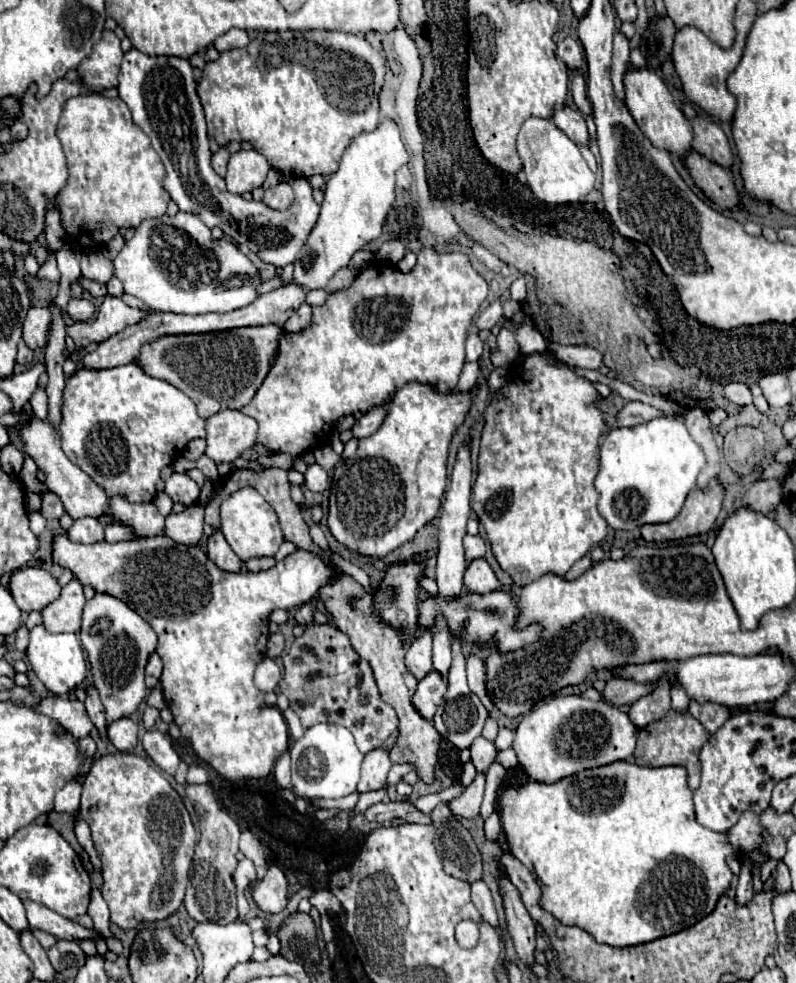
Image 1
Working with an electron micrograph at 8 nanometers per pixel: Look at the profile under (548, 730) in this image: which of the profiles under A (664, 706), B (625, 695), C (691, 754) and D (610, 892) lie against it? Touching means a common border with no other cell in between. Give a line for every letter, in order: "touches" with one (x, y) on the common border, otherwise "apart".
A: touches (632, 721)
B: touches (610, 703)
C: touches (635, 745)
D: touches (576, 772)

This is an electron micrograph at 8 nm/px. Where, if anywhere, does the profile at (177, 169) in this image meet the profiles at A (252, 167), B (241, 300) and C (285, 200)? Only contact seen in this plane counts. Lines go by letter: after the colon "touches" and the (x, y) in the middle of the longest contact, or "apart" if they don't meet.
A: touches (228, 188)
B: touches (197, 216)
C: touches (283, 209)

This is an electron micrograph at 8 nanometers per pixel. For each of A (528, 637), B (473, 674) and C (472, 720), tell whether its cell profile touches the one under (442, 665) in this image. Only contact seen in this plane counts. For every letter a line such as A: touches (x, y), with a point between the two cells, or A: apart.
A: touches (445, 626)
B: apart
C: touches (451, 659)

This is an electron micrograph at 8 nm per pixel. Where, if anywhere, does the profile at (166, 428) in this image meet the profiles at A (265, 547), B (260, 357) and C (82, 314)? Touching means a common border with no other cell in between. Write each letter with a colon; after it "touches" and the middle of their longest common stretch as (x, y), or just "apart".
A: apart
B: touches (174, 387)
C: apart

